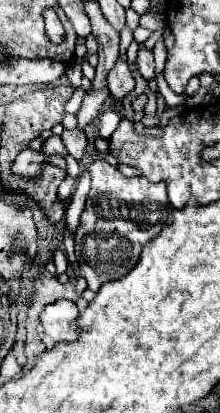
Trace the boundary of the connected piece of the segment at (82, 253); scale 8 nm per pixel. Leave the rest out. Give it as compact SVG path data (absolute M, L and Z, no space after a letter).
M105 160L91 162L89 172L91 172L91 190L87 196L87 206L81 214L79 228L75 232L75 254L79 258L79 268L81 268L79 276L83 276L87 280L89 290L97 292L101 288L101 284L125 276L135 266L143 244L147 240L155 238L167 222L169 224L173 222L173 206L167 200L165 182L155 184L155 182L149 182L145 176L125 178L115 166L107 164Z

